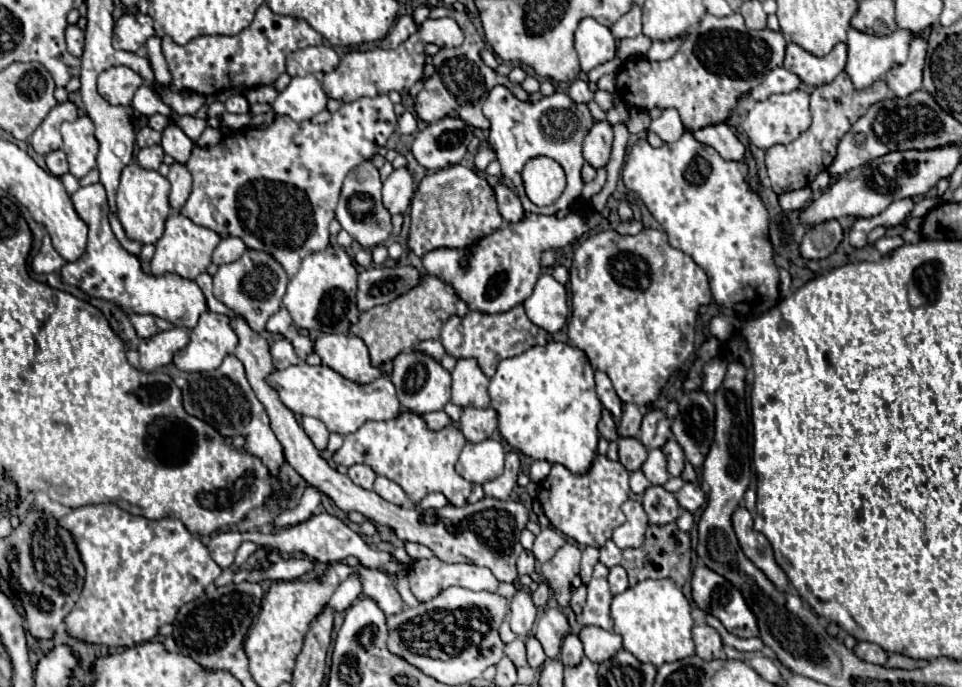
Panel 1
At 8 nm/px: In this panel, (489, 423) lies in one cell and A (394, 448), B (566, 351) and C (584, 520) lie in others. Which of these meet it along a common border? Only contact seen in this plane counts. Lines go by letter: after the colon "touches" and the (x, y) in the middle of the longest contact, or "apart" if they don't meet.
A: touches (462, 432)
B: touches (497, 416)
C: apart

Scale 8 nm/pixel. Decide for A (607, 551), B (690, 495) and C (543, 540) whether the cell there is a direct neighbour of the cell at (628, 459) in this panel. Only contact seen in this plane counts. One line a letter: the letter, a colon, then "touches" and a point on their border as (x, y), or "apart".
A: apart
B: apart
C: apart

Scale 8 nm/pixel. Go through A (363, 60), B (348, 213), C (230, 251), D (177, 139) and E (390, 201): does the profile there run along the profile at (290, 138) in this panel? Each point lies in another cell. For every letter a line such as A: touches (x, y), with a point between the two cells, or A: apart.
A: touches (365, 96)
B: touches (342, 184)
C: touches (236, 236)
D: touches (189, 154)
E: apart

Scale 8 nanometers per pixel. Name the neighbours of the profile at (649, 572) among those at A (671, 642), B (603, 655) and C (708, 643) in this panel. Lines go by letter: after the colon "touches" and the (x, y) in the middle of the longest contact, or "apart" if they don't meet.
A: touches (656, 578)
B: apart
C: apart

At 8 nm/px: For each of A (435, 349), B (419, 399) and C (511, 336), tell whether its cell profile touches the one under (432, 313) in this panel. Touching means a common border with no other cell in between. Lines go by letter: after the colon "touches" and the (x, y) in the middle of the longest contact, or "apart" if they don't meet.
A: touches (424, 340)
B: touches (399, 352)
C: touches (448, 318)

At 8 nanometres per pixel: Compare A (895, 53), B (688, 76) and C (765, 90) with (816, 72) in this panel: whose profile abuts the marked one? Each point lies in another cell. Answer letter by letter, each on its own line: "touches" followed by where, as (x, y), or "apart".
A: touches (846, 56)
B: touches (784, 54)
C: touches (793, 72)

